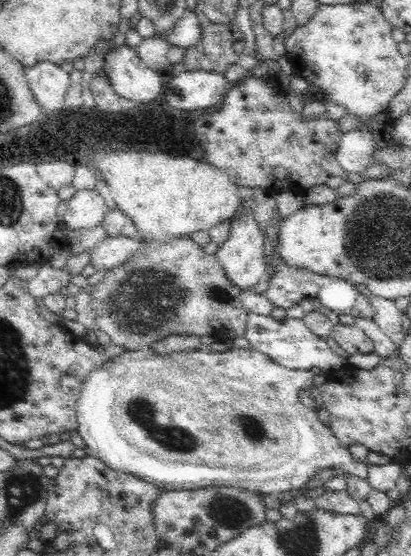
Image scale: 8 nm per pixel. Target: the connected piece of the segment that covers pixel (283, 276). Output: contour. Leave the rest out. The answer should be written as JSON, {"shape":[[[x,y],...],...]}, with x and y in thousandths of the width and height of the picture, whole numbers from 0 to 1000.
{"shape":[[[674,460],[679,471],[679,489],[672,496],[655,502],[657,513],[640,529],[642,534],[674,554],[689,558],[703,556],[725,549],[737,538],[769,536],[779,550],[791,552],[800,559],[815,561],[822,567],[854,567],[861,574],[878,570],[881,574],[908,576],[912,559],[895,541],[895,536],[883,532],[854,509],[835,502],[781,496],[759,489],[703,482],[684,471],[684,462]]]}

